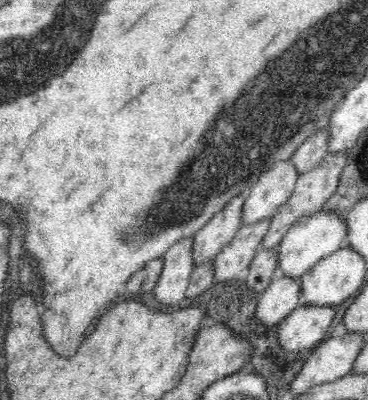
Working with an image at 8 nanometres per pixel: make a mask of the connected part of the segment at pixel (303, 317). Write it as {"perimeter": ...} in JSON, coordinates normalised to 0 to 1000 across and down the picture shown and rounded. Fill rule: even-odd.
{"perimeter":[[[802,768],[753,815],[753,860],[769,880],[823,880],[859,868],[889,830],[918,770]]]}

